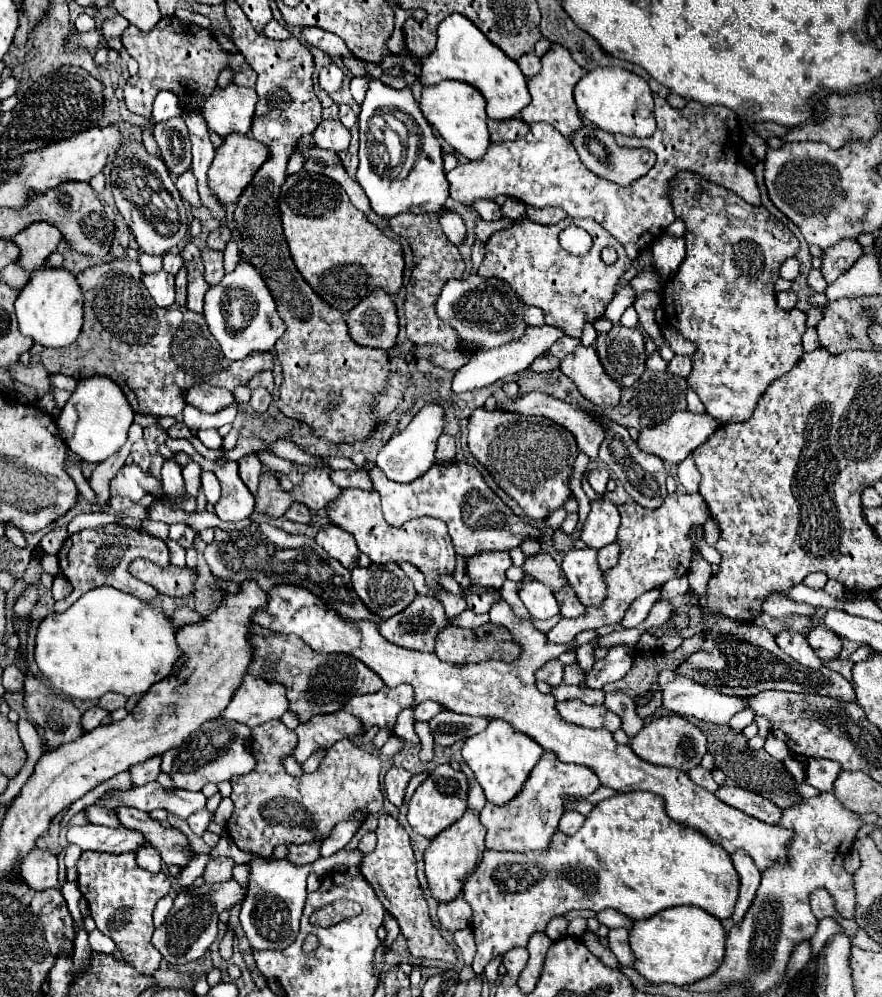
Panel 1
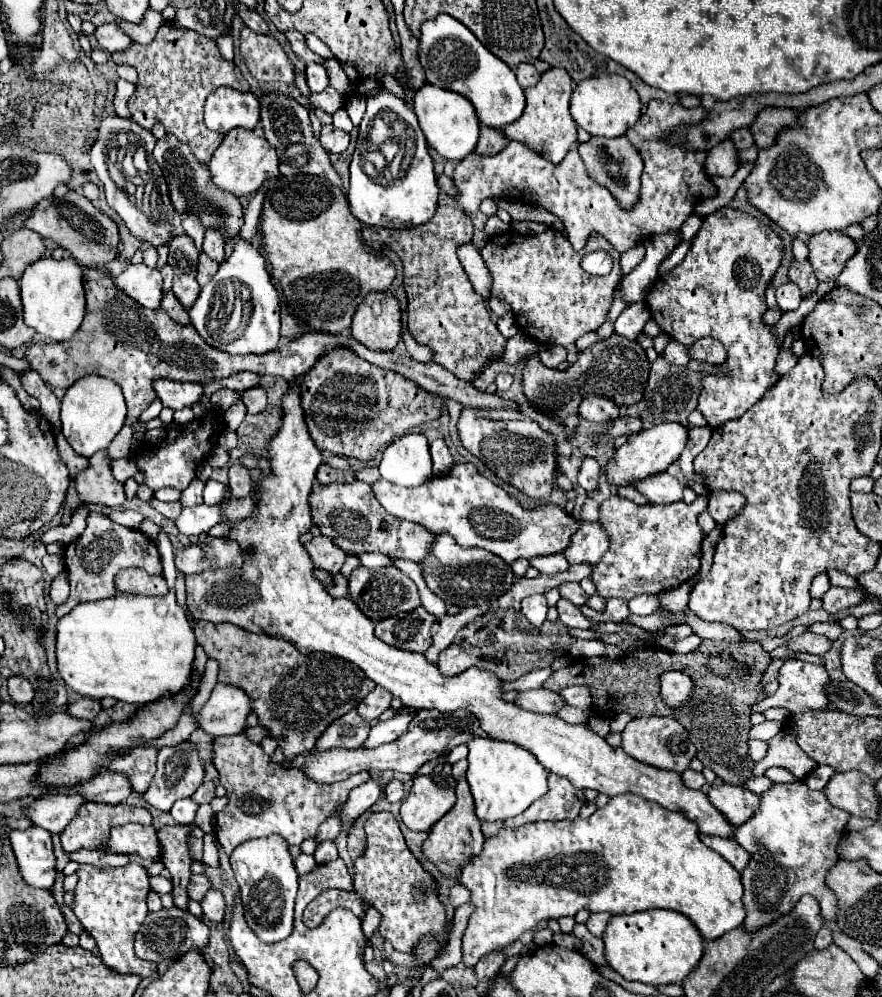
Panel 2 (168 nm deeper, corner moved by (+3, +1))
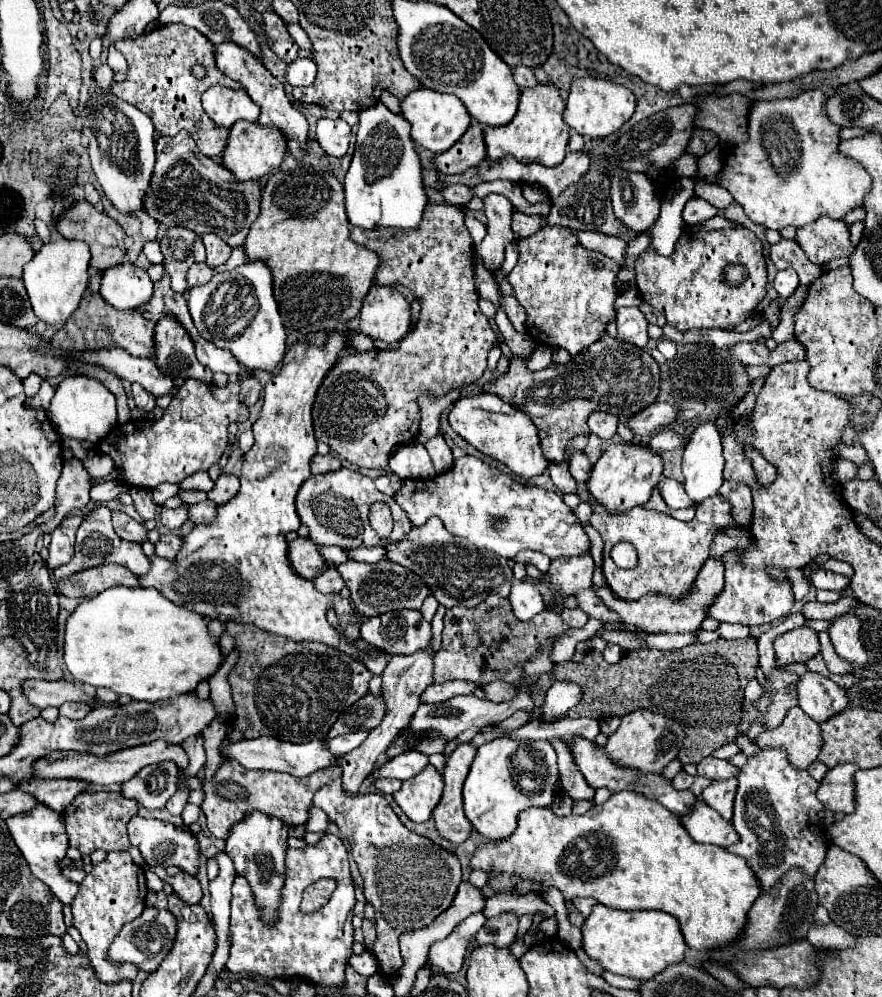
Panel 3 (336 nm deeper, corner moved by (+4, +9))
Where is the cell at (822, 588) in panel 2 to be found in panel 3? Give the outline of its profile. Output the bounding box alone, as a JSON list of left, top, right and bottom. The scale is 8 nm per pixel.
[811,570,849,592]

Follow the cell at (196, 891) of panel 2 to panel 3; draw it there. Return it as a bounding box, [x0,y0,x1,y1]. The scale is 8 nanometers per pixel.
[143,865,203,904]

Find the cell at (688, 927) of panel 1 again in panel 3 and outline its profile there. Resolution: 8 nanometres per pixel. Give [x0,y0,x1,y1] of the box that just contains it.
[581,904,687,980]

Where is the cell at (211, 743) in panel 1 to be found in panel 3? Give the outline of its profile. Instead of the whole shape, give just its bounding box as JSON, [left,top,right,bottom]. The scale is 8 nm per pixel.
[121,762,179,808]

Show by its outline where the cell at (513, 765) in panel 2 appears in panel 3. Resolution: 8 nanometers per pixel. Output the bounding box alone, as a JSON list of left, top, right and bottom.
[463,738,559,840]

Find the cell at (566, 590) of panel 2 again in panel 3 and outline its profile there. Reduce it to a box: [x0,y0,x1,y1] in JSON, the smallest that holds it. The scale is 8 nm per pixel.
[575,588,621,622]

